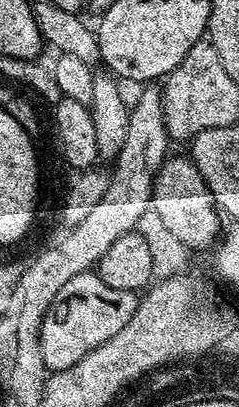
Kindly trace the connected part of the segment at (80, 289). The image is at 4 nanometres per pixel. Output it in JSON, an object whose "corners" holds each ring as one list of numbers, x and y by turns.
{"corners":[[96,271,75,274,59,294,55,294,55,302,47,310,41,323,41,349,43,362,50,373,67,370,67,366,75,366,79,358,91,354,109,338,115,338,137,309,138,293,127,290,115,290,115,286,107,286]]}

